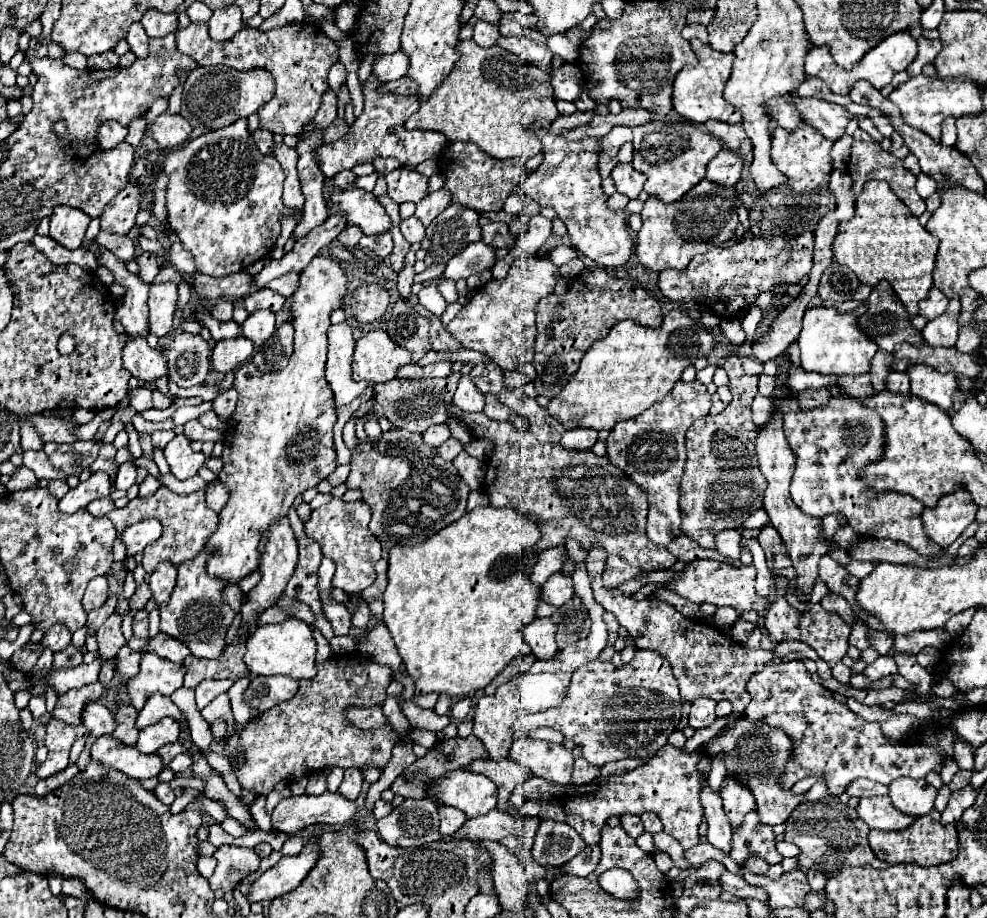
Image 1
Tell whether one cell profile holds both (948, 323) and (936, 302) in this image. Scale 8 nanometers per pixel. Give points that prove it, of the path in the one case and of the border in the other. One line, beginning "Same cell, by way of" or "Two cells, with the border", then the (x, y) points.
Two cells, with the border (929, 321), (934, 320), (934, 318), (938, 318), (938, 316), (941, 316), (942, 314), (944, 314), (944, 312), (946, 312), (949, 306), (950, 299)

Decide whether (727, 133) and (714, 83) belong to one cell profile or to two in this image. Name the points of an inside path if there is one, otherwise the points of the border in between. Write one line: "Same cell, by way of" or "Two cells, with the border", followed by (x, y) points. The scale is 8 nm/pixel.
Two cells, with the border (702, 126), (706, 122), (709, 122), (711, 119), (715, 121), (725, 122), (728, 124), (741, 124)

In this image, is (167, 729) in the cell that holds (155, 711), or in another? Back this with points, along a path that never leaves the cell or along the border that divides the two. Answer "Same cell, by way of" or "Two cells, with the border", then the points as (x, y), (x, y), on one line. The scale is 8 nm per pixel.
Two cells, with the border (140, 729), (157, 724), (167, 717), (179, 722), (181, 729)

